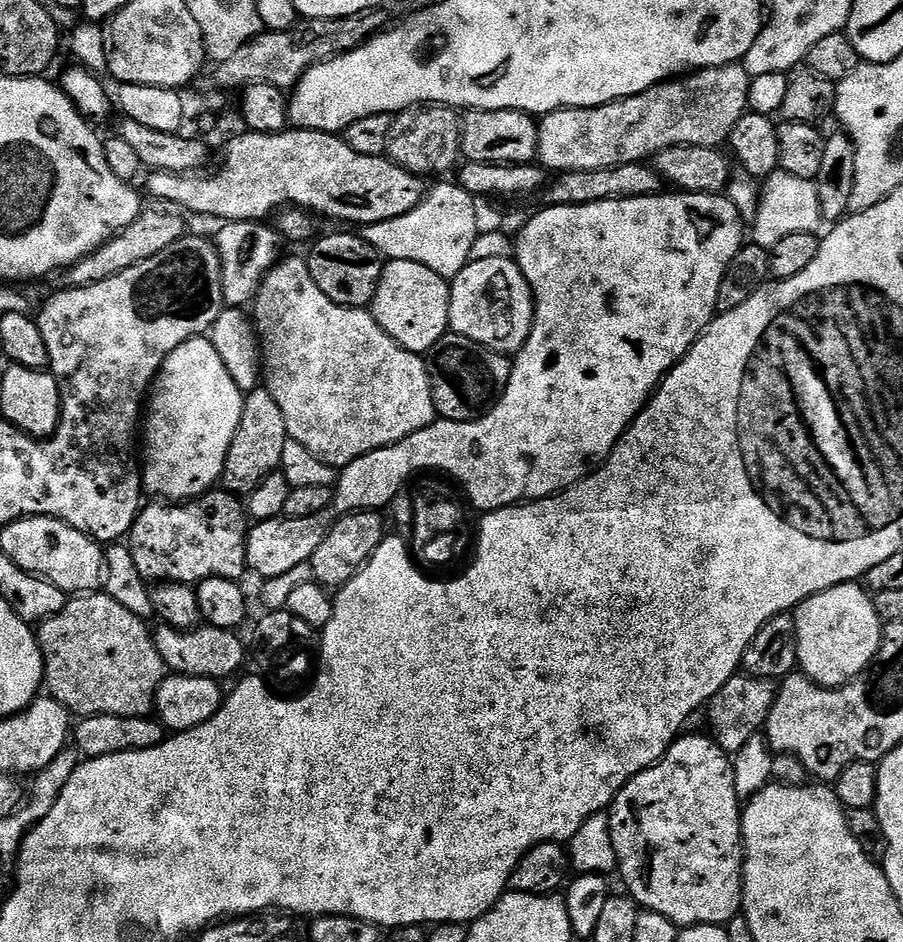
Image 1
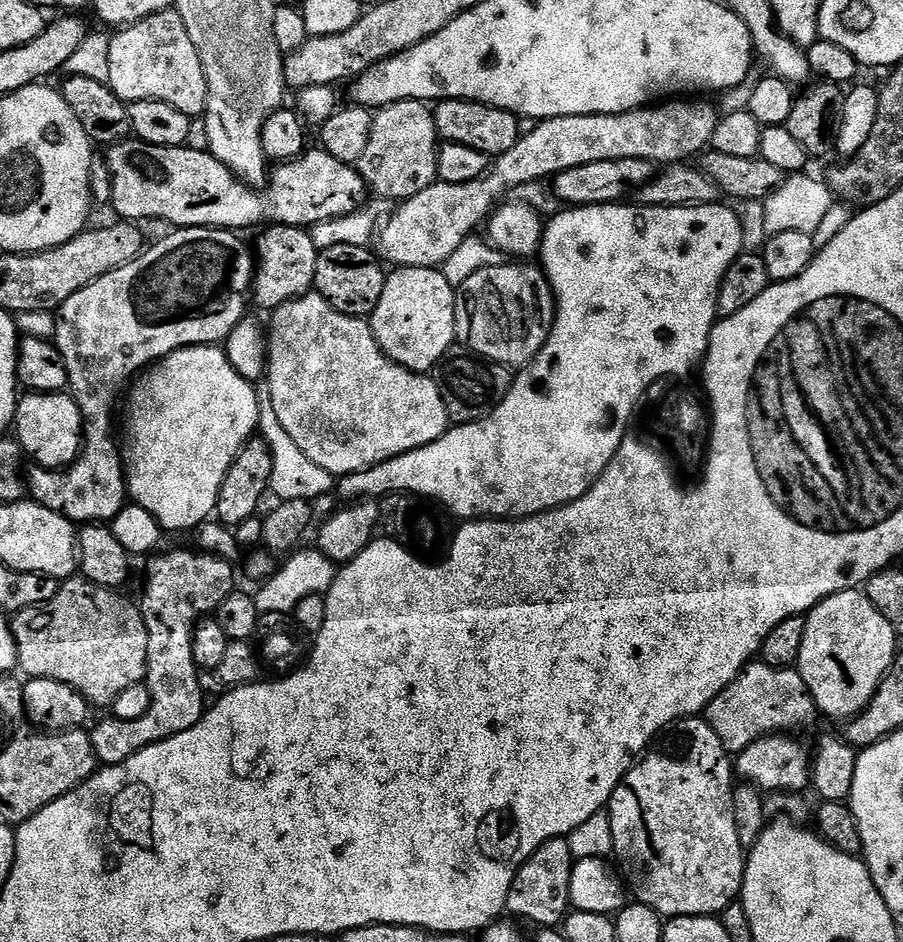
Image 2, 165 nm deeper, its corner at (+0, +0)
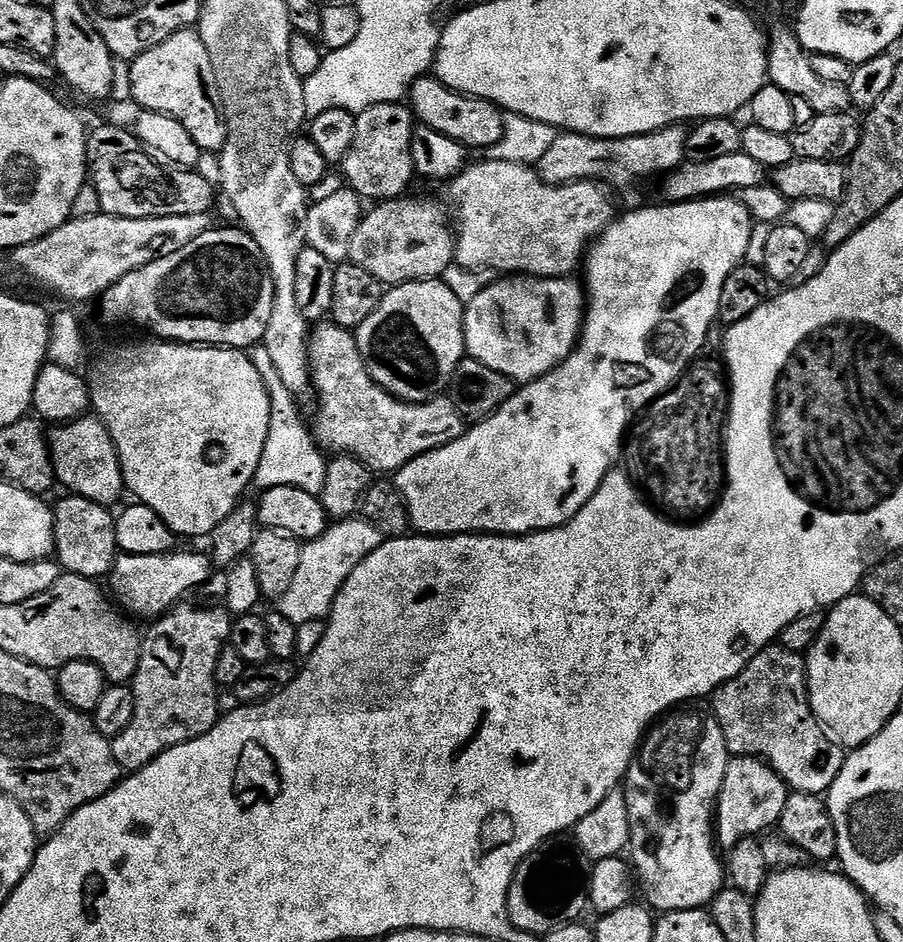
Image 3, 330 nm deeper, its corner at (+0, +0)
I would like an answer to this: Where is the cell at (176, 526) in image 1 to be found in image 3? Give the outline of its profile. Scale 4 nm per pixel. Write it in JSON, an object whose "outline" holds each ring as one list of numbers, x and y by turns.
{"outline":[[189,602,181,603,172,609,171,612,165,612,163,616,155,621,156,624,143,637,140,645,140,661,138,662,138,670,130,681,130,687,134,694,134,718,130,718,130,726,126,726,126,730,122,730,116,736,111,737,112,749,114,750,114,758,119,762,121,769,125,773,131,774,142,770,150,762,154,762,154,758,158,758,158,754,162,754,166,750,170,750,174,746,178,746,182,742,190,742,194,738,202,738,202,734,206,734,214,727,216,721,220,719,222,713,220,710,220,692,216,682,216,667,218,666,218,654,224,649,225,643,231,641,232,638,232,622,233,613,229,612,227,607,220,608,195,608]]}

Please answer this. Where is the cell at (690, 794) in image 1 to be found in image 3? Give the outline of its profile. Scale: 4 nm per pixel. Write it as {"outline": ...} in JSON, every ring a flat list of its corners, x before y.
{"outline":[[713,718,704,735,704,748,700,748,700,768,696,768,696,784,692,784,692,792,680,795,680,804,672,804,676,807,676,816,672,816,671,822,650,819,650,801,641,780,623,781,622,789,631,828,630,860,639,883,644,883,644,888,648,891,647,903,657,913,707,909,720,889,725,887,726,864,722,856,719,856,721,853,714,835,714,817,716,799,720,796,722,782,726,778,729,759,726,734,722,734,722,726]]}

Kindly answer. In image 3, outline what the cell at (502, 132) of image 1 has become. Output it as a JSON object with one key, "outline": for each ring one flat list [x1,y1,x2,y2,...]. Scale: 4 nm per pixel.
{"outline":[[425,74,413,82,410,89,410,107,413,117,423,127,438,130,438,134,446,134,446,138,454,138,454,142,464,145,465,149,487,150,502,138,505,113,498,105,447,88,435,75]]}

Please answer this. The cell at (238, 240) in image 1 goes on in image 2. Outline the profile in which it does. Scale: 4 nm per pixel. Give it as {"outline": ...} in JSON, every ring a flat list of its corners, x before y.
{"outline":[[272,224,254,244,254,275,250,289,254,304,267,310,281,308,287,300,307,296,315,289,314,270,318,270,318,254,311,231,285,224]]}

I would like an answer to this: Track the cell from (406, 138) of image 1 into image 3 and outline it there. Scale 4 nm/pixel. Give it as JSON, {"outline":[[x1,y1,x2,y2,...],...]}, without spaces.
{"outline":[[404,102,370,106,359,113,354,126,354,142,350,142,350,154,346,154,342,162,347,187,365,201,401,199,414,181,416,167,412,157,412,132,416,127,418,124,412,109]]}

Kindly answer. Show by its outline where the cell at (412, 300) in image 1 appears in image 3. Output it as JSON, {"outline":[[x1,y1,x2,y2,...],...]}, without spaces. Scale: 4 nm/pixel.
{"outline":[[440,278,434,280,411,280,408,284,389,287,385,291,378,310,374,310,374,314,370,314,370,318,366,318,366,322,362,322,362,326,355,329,354,332,356,345,362,354,364,365,370,374,370,378,374,378,374,382,378,386,385,388,391,396,397,396,407,404,425,404,428,400,434,400,438,396,445,395,451,389,454,370,458,370,458,366,466,358,466,349,464,347,464,305,461,300,454,298,454,290,450,290,450,286,446,286,443,279]]}

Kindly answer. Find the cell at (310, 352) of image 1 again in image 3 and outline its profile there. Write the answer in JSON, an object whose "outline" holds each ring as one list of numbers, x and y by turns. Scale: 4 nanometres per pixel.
{"outline":[[331,322,317,323,310,332,308,362,315,395,320,395,320,413,316,416,316,428,314,424,314,439,325,453,356,456,373,473,395,474,406,462,454,442,466,431,464,417,447,395,428,400,425,404,407,404,378,386,374,378,370,378,356,345,355,335,349,329,340,328]]}

